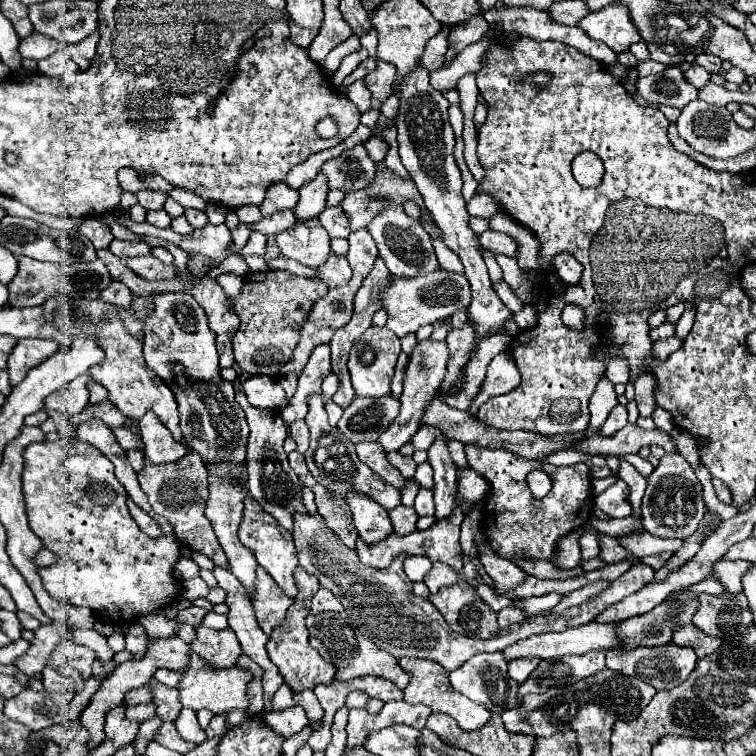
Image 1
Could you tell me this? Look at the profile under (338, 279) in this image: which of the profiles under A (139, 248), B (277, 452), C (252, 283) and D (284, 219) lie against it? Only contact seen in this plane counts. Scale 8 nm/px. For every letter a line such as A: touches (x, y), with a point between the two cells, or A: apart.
A: apart
B: apart
C: touches (323, 281)
D: apart

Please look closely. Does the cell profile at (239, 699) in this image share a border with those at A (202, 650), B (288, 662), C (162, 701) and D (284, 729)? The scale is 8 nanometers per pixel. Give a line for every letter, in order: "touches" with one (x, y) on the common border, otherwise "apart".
A: touches (210, 664)
B: apart
C: touches (179, 699)
D: apart

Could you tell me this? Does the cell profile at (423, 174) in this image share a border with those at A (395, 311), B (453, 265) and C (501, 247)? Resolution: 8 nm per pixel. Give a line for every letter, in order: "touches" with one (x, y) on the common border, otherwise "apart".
A: touches (470, 289)
B: touches (455, 253)
C: touches (480, 241)

